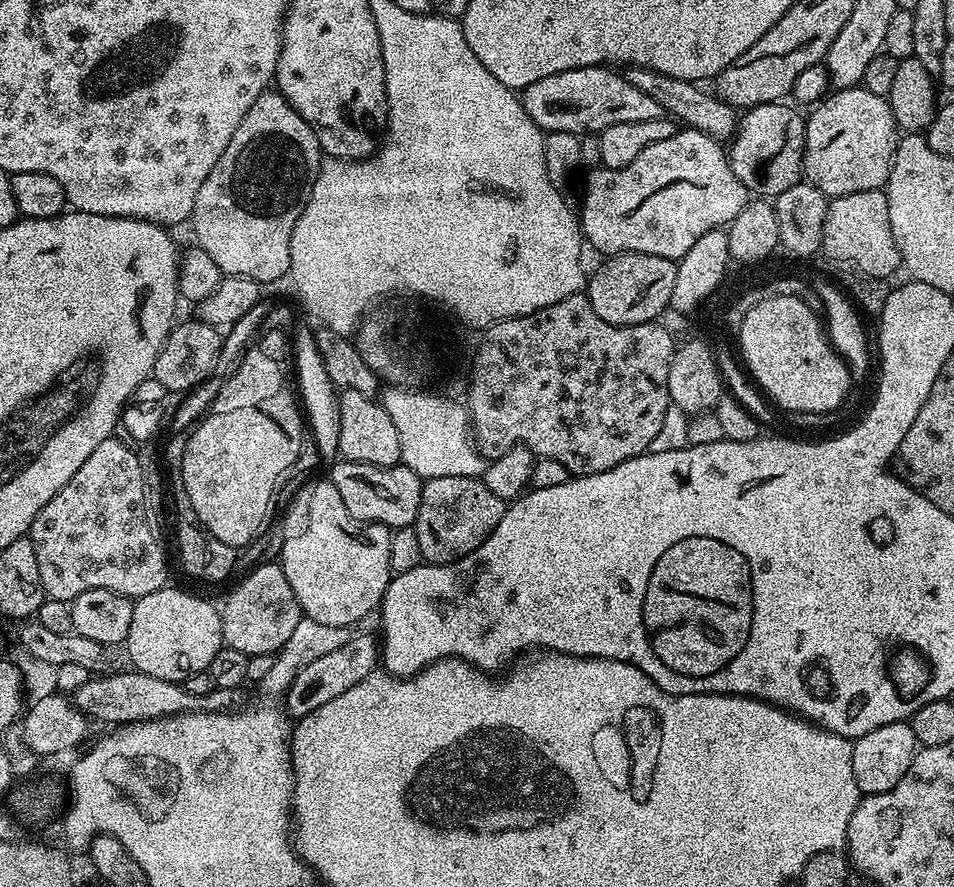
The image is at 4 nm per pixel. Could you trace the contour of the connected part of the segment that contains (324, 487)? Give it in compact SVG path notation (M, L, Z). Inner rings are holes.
M331 479L312 480L302 485L284 520L284 541L280 544L278 557L280 568L286 574L286 582L290 582L294 598L298 598L301 613L314 622L346 628L356 624L362 614L379 608L388 589L388 581L394 575L390 566L391 537L392 532L385 524L362 524L355 520L350 510L346 510L338 490L334 490Z

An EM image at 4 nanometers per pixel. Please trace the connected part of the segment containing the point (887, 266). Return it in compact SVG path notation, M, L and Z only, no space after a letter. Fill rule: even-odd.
M887 191L859 192L829 199L822 252L832 260L853 264L852 268L865 276L892 278L902 261L894 242L894 230L890 230Z

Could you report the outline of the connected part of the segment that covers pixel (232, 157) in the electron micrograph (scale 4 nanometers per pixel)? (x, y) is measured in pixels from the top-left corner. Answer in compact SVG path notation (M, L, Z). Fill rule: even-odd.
M269 90L254 98L254 106L250 106L246 118L238 122L234 138L230 138L226 150L222 150L218 162L214 162L214 170L206 174L206 182L202 182L202 190L198 190L190 217L195 243L214 258L224 276L250 278L268 286L289 275L290 238L310 198L310 190L314 190L321 159L320 143L314 130L306 118L286 102L281 92Z

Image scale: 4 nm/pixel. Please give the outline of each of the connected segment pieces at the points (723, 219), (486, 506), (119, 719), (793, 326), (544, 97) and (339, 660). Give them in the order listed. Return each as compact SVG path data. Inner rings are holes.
M687 126L681 127L663 142L646 146L646 150L642 150L642 154L638 154L630 166L596 166L589 172L592 173L584 184L584 205L578 208L578 219L583 239L587 243L589 240L603 254L641 252L678 262L686 250L690 250L690 246L702 238L702 234L731 224L750 199L748 189L738 182L738 174L734 174L728 164L728 153L721 141Z
M474 476L424 480L422 502L418 506L415 529L425 564L452 564L478 550L482 542L502 522L506 502L499 492L490 490L483 479Z
M135 670L118 672L113 674L100 674L90 678L84 685L78 686L74 693L74 703L78 710L85 712L85 715L93 721L101 720L108 726L123 726L126 724L137 724L143 720L160 720L163 716L180 716L183 712L226 712L233 707L237 693L230 688L216 688L210 694L190 694L183 683L174 680L163 680L162 678L150 678L150 674L142 674Z
M797 296L766 298L766 302L758 302L754 310L744 315L738 332L744 360L752 371L751 379L763 389L773 405L776 403L778 407L785 408L788 412L832 412L847 398L849 366L832 347L821 317L812 312L810 306L806 306Z
M593 66L540 75L538 82L523 85L526 114L530 114L545 133L569 132L581 138L598 134L606 130L606 126L619 126L622 122L650 122L650 118L662 115L654 98L638 90L638 86L630 86L619 71L611 72L610 69L608 66Z
M352 636L350 642L345 642L339 650L325 654L323 658L314 658L310 666L302 666L302 670L298 670L294 682L288 687L287 715L292 718L308 716L314 710L318 710L318 706L326 706L326 702L334 702L338 694L346 694L350 686L358 686L362 678L377 671L380 659L380 646L376 636Z

